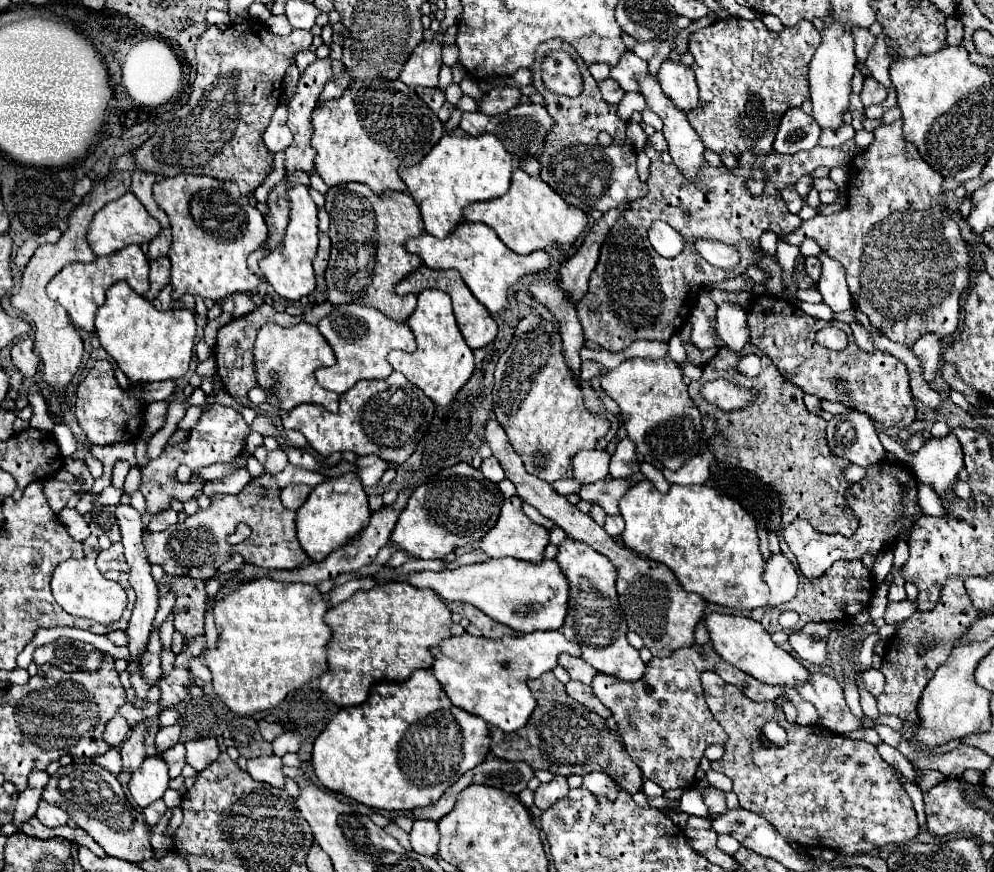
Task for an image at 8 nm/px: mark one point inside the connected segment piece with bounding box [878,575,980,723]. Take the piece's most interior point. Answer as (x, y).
(906, 672)

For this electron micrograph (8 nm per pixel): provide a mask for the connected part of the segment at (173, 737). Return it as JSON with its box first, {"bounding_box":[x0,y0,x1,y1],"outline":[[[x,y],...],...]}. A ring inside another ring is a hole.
{"bounding_box":[156,725,180,753],"outline":[[[172,725],[172,727],[162,727],[158,733],[156,733],[156,749],[158,753],[164,753],[168,751],[170,747],[174,747],[178,743],[178,737],[180,737],[180,725]]]}

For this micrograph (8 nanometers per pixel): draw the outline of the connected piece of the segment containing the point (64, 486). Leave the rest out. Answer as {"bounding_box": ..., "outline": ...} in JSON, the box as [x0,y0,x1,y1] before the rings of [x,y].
{"bounding_box":[44,477,82,513],"outline":[[[76,477],[74,483],[64,483],[58,479],[50,479],[44,483],[44,493],[48,499],[48,505],[54,509],[54,513],[60,513],[66,507],[66,501],[72,497],[72,493],[78,493],[82,487],[82,479]]]}

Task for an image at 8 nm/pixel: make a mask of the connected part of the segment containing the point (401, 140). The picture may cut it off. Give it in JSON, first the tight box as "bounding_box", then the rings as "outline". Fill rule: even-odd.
{"bounding_box":[312,79,444,193],"outline":[[[360,79],[352,81],[342,97],[324,101],[312,113],[312,147],[316,149],[316,171],[324,179],[328,187],[348,181],[360,181],[368,185],[374,193],[382,193],[386,189],[406,191],[404,181],[398,175],[398,167],[416,165],[444,135],[442,123],[436,113],[416,95],[414,89],[404,85],[400,79]]]}

